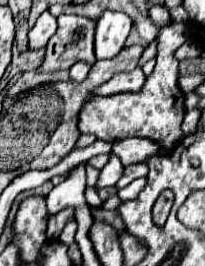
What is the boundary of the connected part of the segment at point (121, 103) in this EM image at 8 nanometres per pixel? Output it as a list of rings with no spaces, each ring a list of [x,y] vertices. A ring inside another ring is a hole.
[[[175,22],[169,28],[165,28],[159,34],[159,46],[157,46],[157,66],[153,74],[147,78],[141,92],[127,92],[127,94],[113,94],[113,96],[93,96],[79,114],[79,130],[83,134],[95,134],[99,140],[115,142],[129,136],[141,136],[157,140],[163,148],[171,148],[183,140],[181,132],[181,120],[185,114],[183,102],[185,96],[179,90],[179,60],[173,56],[173,52],[187,42],[189,28],[187,24]]]

